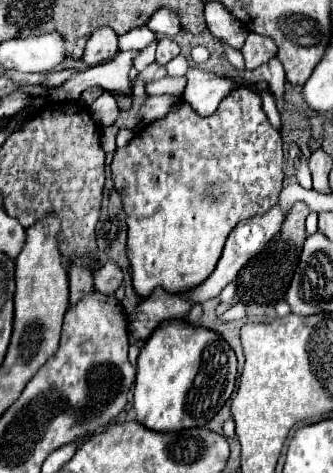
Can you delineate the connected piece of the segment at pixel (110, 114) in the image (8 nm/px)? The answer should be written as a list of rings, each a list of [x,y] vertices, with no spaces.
[[[103,92],[91,106],[89,106],[91,118],[99,124],[99,126],[111,126],[119,114],[119,106],[117,100],[111,92]]]

